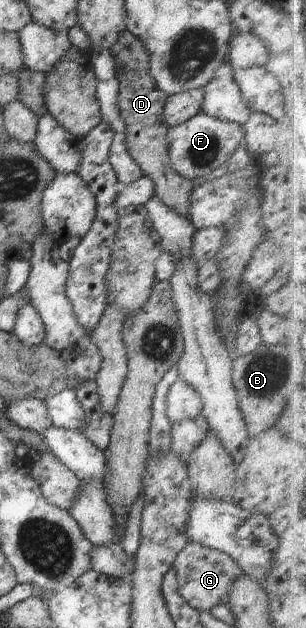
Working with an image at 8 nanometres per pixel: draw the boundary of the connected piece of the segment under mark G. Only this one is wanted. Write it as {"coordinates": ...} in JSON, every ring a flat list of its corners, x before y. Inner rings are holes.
{"coordinates":[[193,542,177,554,172,568,176,572,181,598,200,612,210,612,213,606,228,602,233,582,243,576,240,566,228,554]]}

